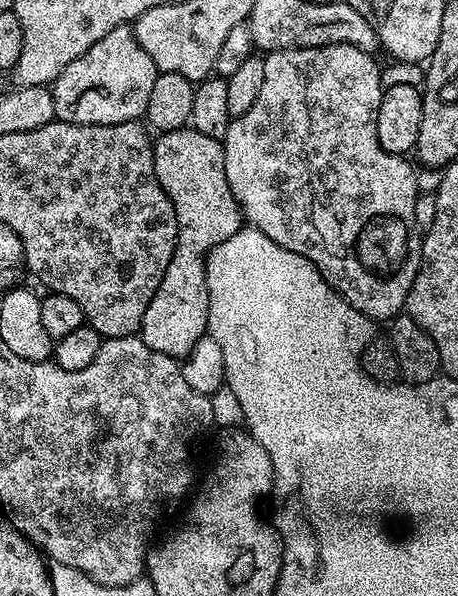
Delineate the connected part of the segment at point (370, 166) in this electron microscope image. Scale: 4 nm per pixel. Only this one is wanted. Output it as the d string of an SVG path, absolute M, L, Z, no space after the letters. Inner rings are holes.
M332 43L326 47L288 47L282 51L270 51L264 56L265 64L261 67L261 84L257 87L257 96L253 104L241 116L230 118L229 128L225 130L223 146L225 149L225 168L227 185L235 193L235 201L241 206L242 216L248 226L257 228L271 241L299 253L308 263L312 263L321 276L329 282L337 294L342 295L352 307L359 309L374 321L392 321L405 311L405 302L411 293L411 285L421 268L422 232L418 231L415 221L415 203L419 194L417 175L413 172L410 161L404 155L392 155L379 145L377 118L381 104L381 71L377 68L374 56L350 43Z

